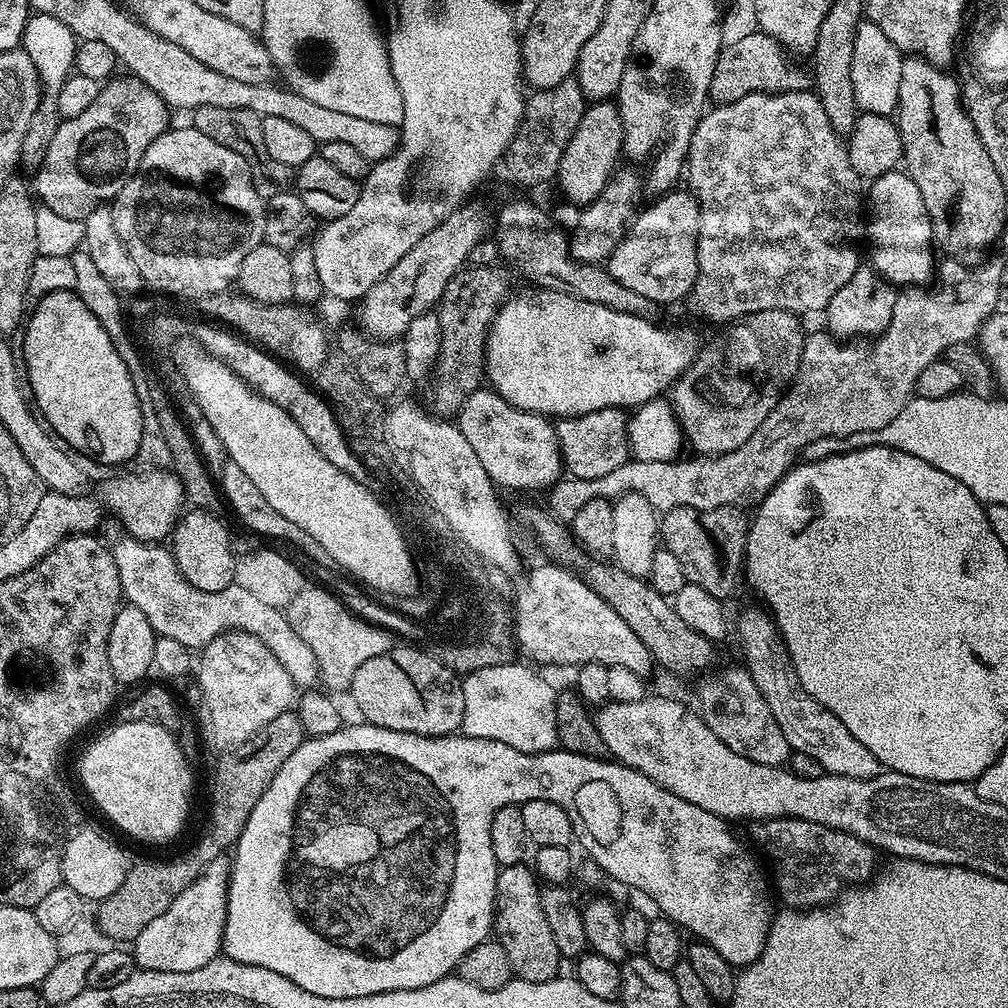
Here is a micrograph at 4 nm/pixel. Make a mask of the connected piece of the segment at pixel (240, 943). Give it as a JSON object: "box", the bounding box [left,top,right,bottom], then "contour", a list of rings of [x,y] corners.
{"box":[222,722,774,998],"contour":[[[367,722],[359,723],[352,724],[349,728],[348,725],[342,726],[334,730],[334,734],[304,739],[298,750],[294,750],[294,754],[290,754],[290,758],[282,762],[282,770],[274,774],[266,794],[258,798],[258,806],[254,806],[242,834],[237,838],[230,856],[228,905],[222,945],[223,955],[229,956],[234,962],[274,970],[274,974],[290,978],[294,986],[310,990],[310,994],[318,994],[318,998],[366,998],[370,994],[414,990],[453,975],[459,969],[462,958],[466,958],[466,954],[470,954],[474,946],[489,939],[494,928],[498,865],[494,850],[490,847],[492,816],[506,806],[519,806],[527,800],[558,802],[558,806],[562,806],[562,810],[570,814],[570,822],[576,835],[575,843],[581,844],[588,851],[587,859],[605,877],[613,876],[618,883],[652,896],[653,902],[664,911],[661,913],[667,919],[685,933],[693,932],[697,941],[714,946],[714,950],[718,950],[718,954],[722,954],[728,964],[747,966],[756,961],[758,954],[762,954],[774,915],[774,896],[770,891],[769,877],[761,861],[752,857],[753,849],[747,843],[744,845],[728,829],[731,828],[729,821],[710,814],[710,810],[702,810],[702,806],[694,806],[694,802],[686,802],[678,798],[678,794],[670,794],[670,790],[658,786],[658,782],[646,778],[646,774],[619,762],[595,760],[577,752],[563,750],[519,752],[514,750],[514,746],[506,746],[506,742],[491,738],[474,738],[463,734],[419,736],[386,730]]]}

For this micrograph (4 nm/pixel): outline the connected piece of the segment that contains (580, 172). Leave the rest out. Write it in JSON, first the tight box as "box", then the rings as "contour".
{"box":[558,100,624,206],"contour":[[[597,100],[589,103],[582,114],[582,122],[578,122],[578,130],[570,138],[566,150],[562,154],[558,181],[564,187],[564,196],[575,206],[583,206],[594,202],[598,194],[606,186],[618,167],[624,150],[624,122],[620,113],[620,105],[612,100]]]}

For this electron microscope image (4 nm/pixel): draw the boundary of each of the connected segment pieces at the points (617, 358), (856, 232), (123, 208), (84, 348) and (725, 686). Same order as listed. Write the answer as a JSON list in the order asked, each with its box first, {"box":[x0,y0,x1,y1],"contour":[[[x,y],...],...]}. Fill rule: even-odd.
[{"box":[484,286,702,418],"contour":[[[532,286],[525,292],[509,295],[504,305],[496,311],[496,317],[488,331],[488,349],[484,352],[484,370],[487,383],[492,391],[498,393],[510,406],[521,408],[527,412],[536,412],[540,416],[549,418],[563,418],[566,416],[581,416],[590,414],[594,410],[603,408],[622,408],[635,410],[641,404],[663,397],[671,389],[672,385],[680,379],[681,374],[696,360],[696,355],[701,351],[702,343],[696,337],[692,328],[663,328],[660,324],[651,324],[653,321],[646,316],[635,316],[633,312],[619,312],[610,310],[610,306],[602,306],[598,302],[590,302],[572,295],[571,292],[545,288],[543,286]]]},{"box":[686,91,862,325],"contour":[[[815,91],[806,92],[755,92],[754,94],[746,94],[746,98],[738,98],[738,102],[730,102],[729,104],[718,104],[709,107],[704,115],[700,117],[698,126],[694,130],[694,134],[690,138],[690,150],[686,161],[686,180],[688,176],[687,187],[693,196],[696,197],[698,206],[700,207],[700,229],[698,230],[698,278],[694,282],[690,293],[690,301],[700,312],[705,312],[712,320],[727,325],[729,322],[735,322],[744,319],[745,316],[753,316],[762,310],[786,310],[787,312],[795,312],[797,314],[805,314],[804,312],[820,312],[823,313],[827,309],[830,298],[834,298],[834,294],[838,294],[838,290],[842,290],[842,286],[846,286],[846,282],[850,282],[850,278],[861,267],[860,248],[856,243],[862,240],[862,179],[855,172],[854,167],[850,164],[850,154],[848,153],[847,143],[842,139],[841,133],[834,130],[834,126],[830,126],[830,118],[826,118],[826,110],[822,110],[822,102],[816,96]]]},{"box":[111,126,266,296],"contour":[[[185,126],[185,128],[169,127],[168,131],[163,132],[142,154],[142,162],[138,166],[135,176],[131,176],[122,186],[122,190],[117,194],[116,199],[111,201],[112,217],[114,218],[114,230],[118,230],[118,238],[130,250],[130,258],[134,258],[134,266],[138,266],[138,274],[142,274],[145,285],[156,292],[169,292],[172,296],[209,296],[215,292],[227,292],[237,283],[240,275],[240,267],[246,259],[246,254],[254,250],[254,246],[264,243],[264,209],[266,207],[265,197],[258,194],[258,190],[252,181],[250,166],[242,154],[234,154],[226,146],[221,146],[218,142],[213,142],[211,138],[206,138],[206,134],[199,132],[197,128]]]},{"box":[22,289,146,464],"contour":[[[62,289],[35,301],[27,317],[23,334],[22,368],[28,372],[26,384],[43,423],[69,449],[77,448],[72,450],[81,457],[89,456],[100,464],[124,464],[127,460],[135,461],[142,452],[140,443],[146,440],[146,417],[144,418],[144,412],[140,409],[142,396],[136,392],[130,370],[115,349],[110,334],[91,312],[90,307],[86,306],[79,293],[76,290]]]},{"box":[700,668,789,768],"contour":[[[728,668],[713,680],[702,681],[700,704],[704,707],[702,715],[710,730],[714,730],[714,734],[734,750],[734,754],[742,754],[742,758],[750,758],[750,762],[762,762],[762,766],[778,768],[789,763],[786,734],[782,734],[774,714],[770,714],[770,706],[766,706],[766,698],[762,698],[758,686],[754,686],[754,678],[747,668]]]}]

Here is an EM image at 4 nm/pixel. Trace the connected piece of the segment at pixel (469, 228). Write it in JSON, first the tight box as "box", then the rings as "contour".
{"box":[359,202,490,341],"contour":[[[465,202],[456,208],[444,219],[414,250],[409,250],[398,266],[386,274],[364,295],[359,301],[360,308],[359,327],[368,335],[377,340],[399,341],[404,335],[406,326],[418,318],[418,314],[435,309],[439,305],[442,294],[448,283],[462,271],[469,263],[472,251],[476,244],[489,235],[490,220],[488,216],[473,202]]]}

